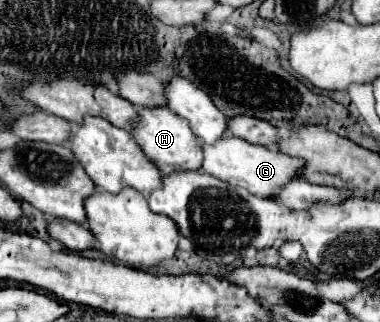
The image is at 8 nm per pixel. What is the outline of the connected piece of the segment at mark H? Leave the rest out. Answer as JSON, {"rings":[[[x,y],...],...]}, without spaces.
{"rings":[[[136,108],[138,110],[138,122],[136,130],[132,132],[132,138],[140,144],[140,148],[150,156],[162,174],[172,174],[176,170],[200,170],[202,164],[202,152],[200,152],[200,138],[192,132],[188,126],[188,120],[176,116],[168,108]]]}

